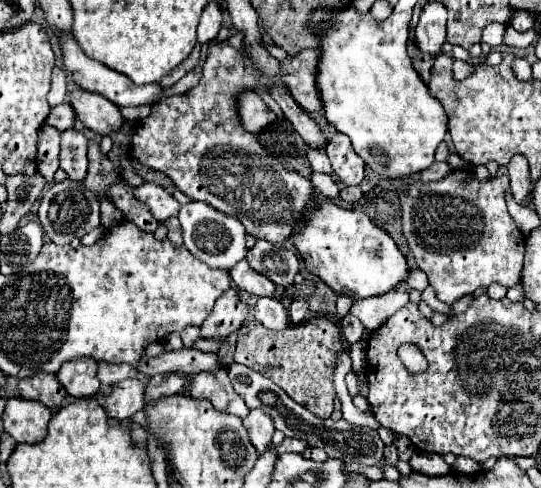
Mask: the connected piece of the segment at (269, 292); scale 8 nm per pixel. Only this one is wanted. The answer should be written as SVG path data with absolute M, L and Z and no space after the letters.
M245 259L239 261L239 263L233 267L233 271L229 271L229 275L233 277L233 283L235 283L239 289L243 289L243 291L247 291L247 293L251 293L251 295L255 295L255 297L275 297L277 287L273 285L273 281L269 281L269 279L263 277L261 273L251 271Z

